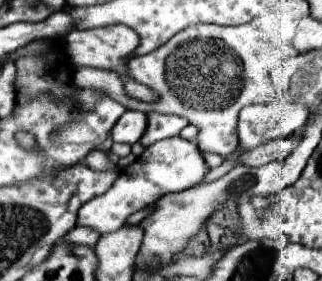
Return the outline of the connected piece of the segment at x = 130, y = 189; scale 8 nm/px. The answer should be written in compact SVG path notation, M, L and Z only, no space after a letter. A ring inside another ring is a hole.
M173 136L171 140L155 142L153 146L145 148L145 152L131 166L127 166L119 172L117 180L105 194L89 200L79 210L77 226L91 226L99 234L115 232L123 226L125 218L131 216L133 212L149 206L163 194L181 192L181 190L197 186L205 178L207 172L209 172L209 168L195 142L185 140L181 136Z

